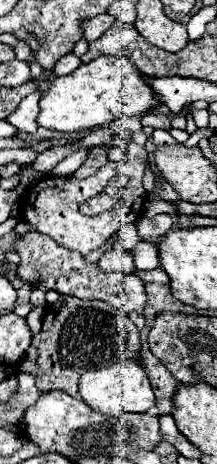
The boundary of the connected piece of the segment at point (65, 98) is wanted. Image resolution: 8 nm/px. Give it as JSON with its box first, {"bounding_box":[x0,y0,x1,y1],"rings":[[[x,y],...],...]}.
{"bounding_box":[39,56,161,132],"rings":[[[99,56],[89,64],[81,64],[67,76],[57,76],[49,92],[41,96],[39,106],[39,126],[59,132],[87,132],[91,128],[115,122],[121,116],[141,118],[161,106],[161,100],[135,64],[119,56]]]}

